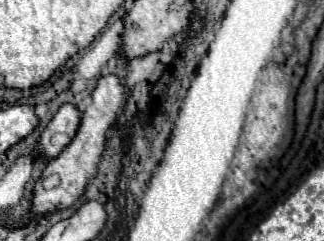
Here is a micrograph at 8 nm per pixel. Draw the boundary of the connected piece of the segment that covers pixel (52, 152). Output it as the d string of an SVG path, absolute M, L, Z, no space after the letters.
M73 103L61 105L61 109L51 119L51 123L47 125L41 139L35 145L35 151L39 151L39 157L43 157L43 159L57 157L75 137L79 123L81 123L79 107Z

